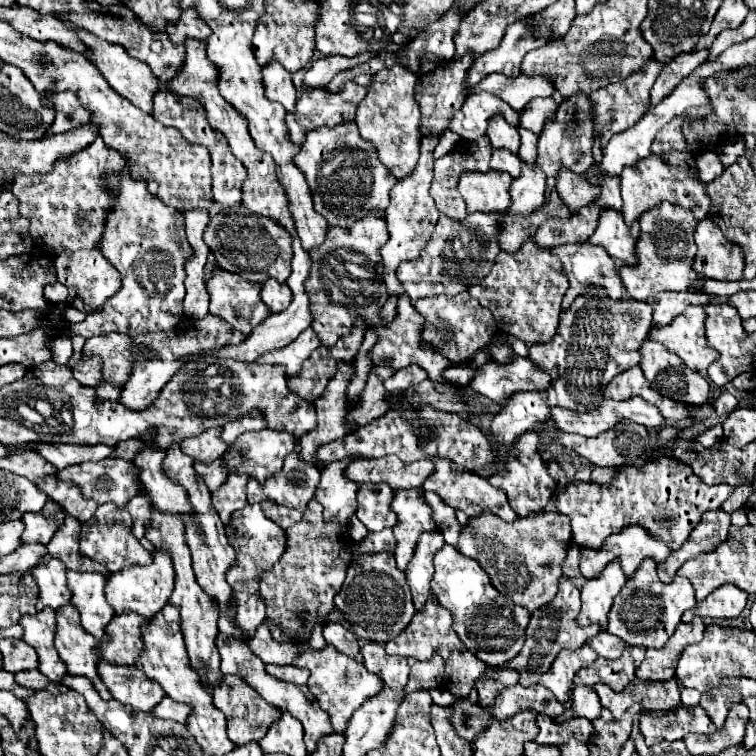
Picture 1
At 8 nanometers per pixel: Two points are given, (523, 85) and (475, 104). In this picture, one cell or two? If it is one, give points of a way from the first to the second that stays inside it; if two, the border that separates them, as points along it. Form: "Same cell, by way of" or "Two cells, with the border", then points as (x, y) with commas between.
Two cells, with the border (469, 93), (489, 92), (507, 102), (510, 108), (519, 111)

